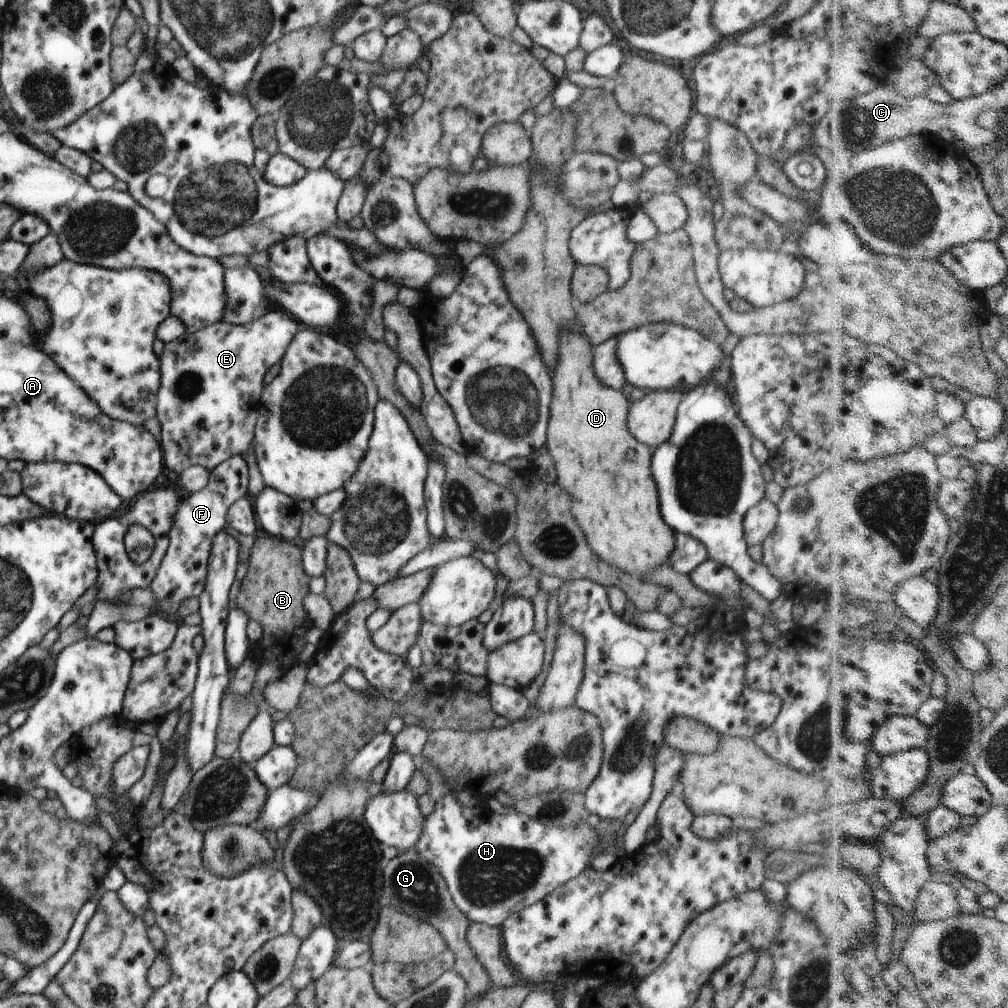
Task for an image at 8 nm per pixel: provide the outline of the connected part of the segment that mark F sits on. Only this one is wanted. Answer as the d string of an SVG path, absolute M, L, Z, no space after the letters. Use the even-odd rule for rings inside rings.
M234 455L211 470L208 484L202 490L190 493L187 498L182 498L178 510L175 512L173 525L169 532L167 551L161 560L160 566L157 568L156 576L152 579L149 586L158 603L174 609L182 600L199 598L202 592L204 592L211 542L214 536L217 535L217 532L226 527L228 507L231 507L239 498L246 497L246 492L250 490L253 490L253 488L249 484L247 462L242 455Z

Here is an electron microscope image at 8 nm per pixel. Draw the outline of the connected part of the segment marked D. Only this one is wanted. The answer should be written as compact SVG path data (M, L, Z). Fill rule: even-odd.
M562 330L560 334L560 354L558 354L558 364L554 368L554 374L552 374L552 406L550 406L550 422L548 422L548 454L554 458L554 466L558 470L558 484L570 494L572 498L572 514L576 518L576 522L580 524L580 528L586 532L586 538L588 538L588 544L592 548L592 552L596 556L600 556L604 562L612 564L616 568L623 570L625 573L636 575L639 578L645 578L646 574L660 562L664 562L670 552L675 547L675 532L672 532L673 528L666 526L666 522L662 520L660 516L660 508L658 508L658 494L656 494L656 486L654 486L654 480L652 480L652 474L650 474L650 448L648 446L640 446L638 440L634 440L634 436L630 436L628 428L626 428L626 416L628 416L628 398L624 396L624 392L620 390L612 390L608 386L604 386L598 376L594 374L594 368L592 368L592 344L588 338L584 338L580 332L574 332L574 330Z

